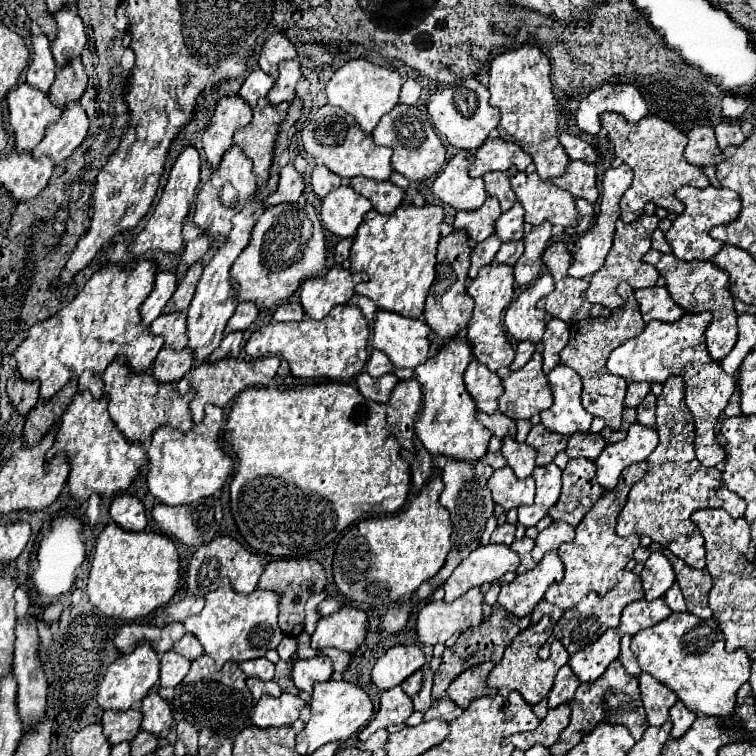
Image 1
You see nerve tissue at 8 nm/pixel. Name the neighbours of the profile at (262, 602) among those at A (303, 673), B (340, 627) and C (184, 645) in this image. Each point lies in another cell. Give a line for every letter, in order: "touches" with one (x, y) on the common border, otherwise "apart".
A: apart
B: apart
C: touches (198, 640)

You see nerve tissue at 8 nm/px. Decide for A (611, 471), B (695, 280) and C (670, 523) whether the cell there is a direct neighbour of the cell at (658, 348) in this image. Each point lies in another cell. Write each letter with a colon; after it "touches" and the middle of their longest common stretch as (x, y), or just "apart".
A: apart
B: touches (705, 332)
C: touches (692, 418)

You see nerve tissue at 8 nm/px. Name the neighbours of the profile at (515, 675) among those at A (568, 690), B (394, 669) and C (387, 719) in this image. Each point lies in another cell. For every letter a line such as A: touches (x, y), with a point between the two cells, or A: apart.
A: touches (553, 682)
B: apart
C: apart

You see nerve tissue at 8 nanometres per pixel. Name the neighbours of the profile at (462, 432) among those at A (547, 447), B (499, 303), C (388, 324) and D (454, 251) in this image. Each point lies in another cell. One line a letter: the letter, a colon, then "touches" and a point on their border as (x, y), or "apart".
A: apart
B: touches (471, 346)
C: touches (426, 360)
D: touches (446, 339)

